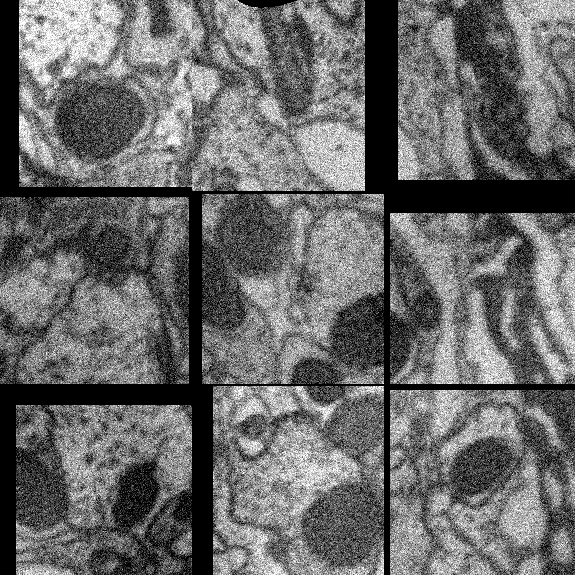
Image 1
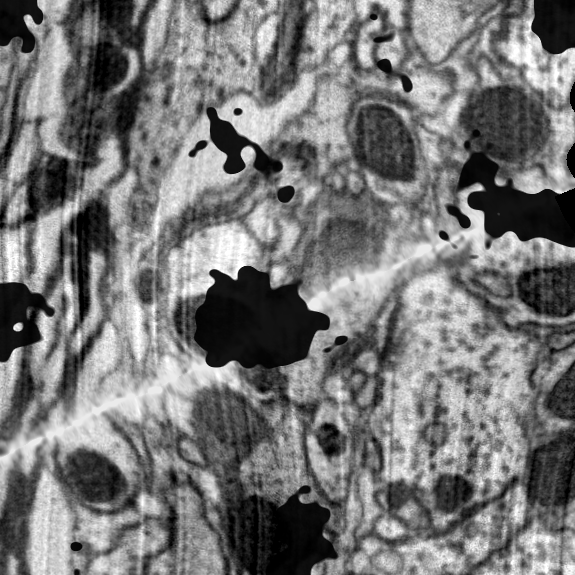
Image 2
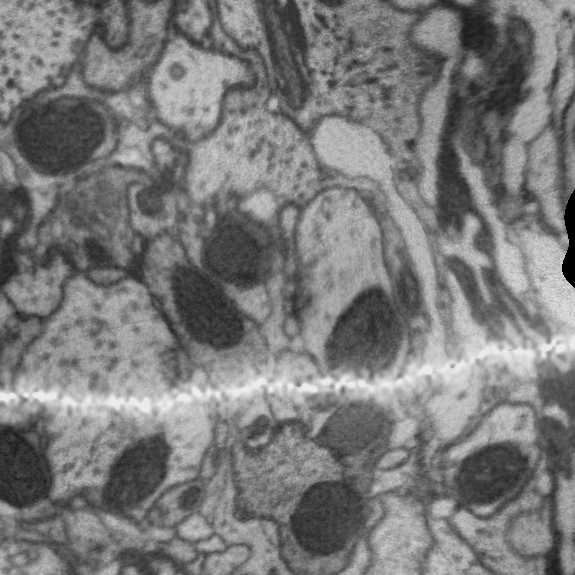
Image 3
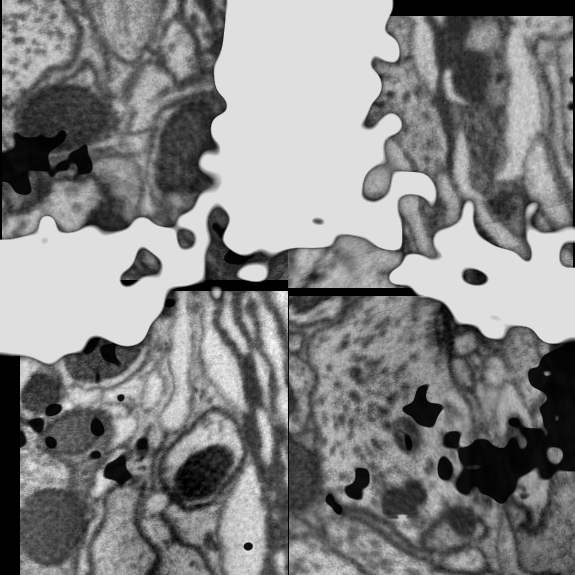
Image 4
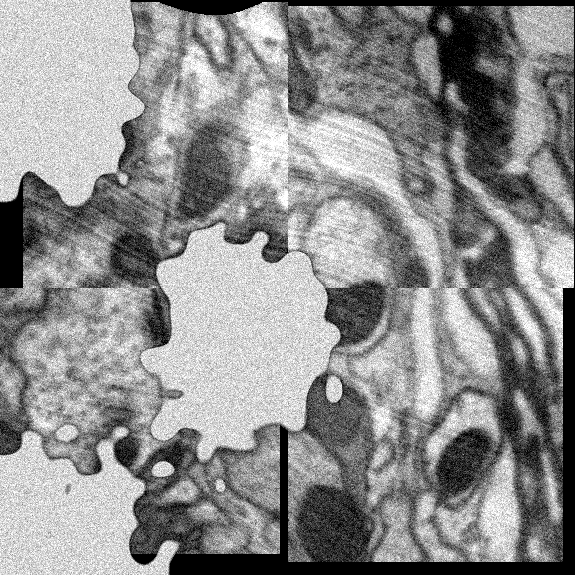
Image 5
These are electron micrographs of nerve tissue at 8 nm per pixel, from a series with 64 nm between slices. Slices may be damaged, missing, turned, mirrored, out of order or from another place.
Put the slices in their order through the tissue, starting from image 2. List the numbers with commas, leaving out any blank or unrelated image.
2, 4, 5, 1, 3

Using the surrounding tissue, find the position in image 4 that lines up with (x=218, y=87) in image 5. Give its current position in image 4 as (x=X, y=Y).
(x=202, y=67)

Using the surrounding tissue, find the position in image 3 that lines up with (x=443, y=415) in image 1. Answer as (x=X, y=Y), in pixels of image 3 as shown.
(x=456, y=415)

